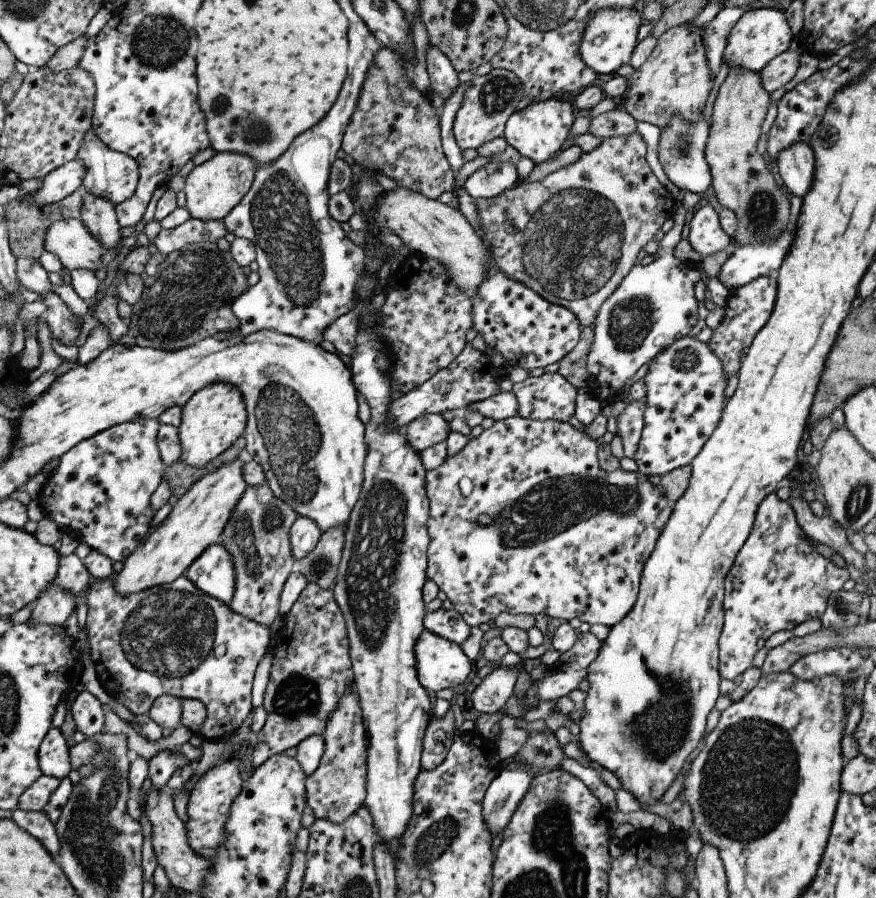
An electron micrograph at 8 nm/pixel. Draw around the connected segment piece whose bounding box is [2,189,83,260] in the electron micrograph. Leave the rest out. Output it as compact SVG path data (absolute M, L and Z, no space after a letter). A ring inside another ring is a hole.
M75 190L69 196L60 200L56 205L49 205L44 207L36 207L28 194L19 194L10 202L3 206L3 215L5 224L7 224L7 240L9 242L9 250L16 258L33 258L37 260L43 250L43 238L46 229L52 222L59 219L79 219L81 214L81 204L83 198L81 190Z

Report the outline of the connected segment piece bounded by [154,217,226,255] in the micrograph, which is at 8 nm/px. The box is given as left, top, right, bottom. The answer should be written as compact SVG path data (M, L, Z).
M189 217L179 226L159 230L159 234L155 236L154 244L159 254L167 255L189 244L215 243L215 240L223 238L225 234L226 230L222 220L203 222Z

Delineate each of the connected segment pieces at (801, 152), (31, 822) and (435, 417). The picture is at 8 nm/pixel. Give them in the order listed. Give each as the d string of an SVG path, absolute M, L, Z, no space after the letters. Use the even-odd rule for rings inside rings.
M795 142L783 148L775 156L775 162L783 189L789 196L802 199L813 182L814 158L811 147L805 142Z
M16 808L11 811L11 820L24 830L39 840L43 848L53 855L59 852L59 838L54 824L49 822L49 818L41 811L27 811Z
M440 413L419 415L419 418L413 418L409 424L405 424L402 430L409 446L418 453L434 444L445 442L450 432L449 425Z

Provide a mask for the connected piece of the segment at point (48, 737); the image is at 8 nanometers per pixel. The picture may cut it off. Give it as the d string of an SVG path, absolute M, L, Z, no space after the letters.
M49 727L37 751L38 766L43 775L62 779L72 769L65 741L59 729Z

